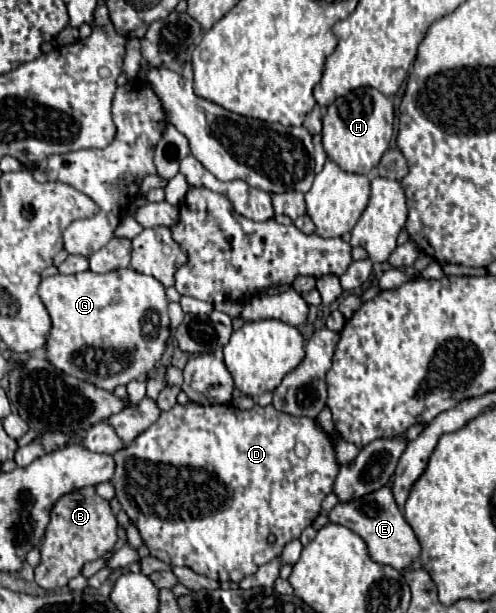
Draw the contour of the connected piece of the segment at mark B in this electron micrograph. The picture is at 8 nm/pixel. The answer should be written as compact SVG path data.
M85 486L61 496L51 510L45 536L39 544L41 562L35 568L35 582L45 590L67 586L71 578L81 574L87 562L97 560L99 556L115 548L117 526L119 524L109 502L95 492L95 486Z

